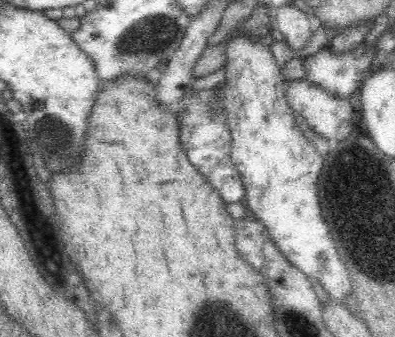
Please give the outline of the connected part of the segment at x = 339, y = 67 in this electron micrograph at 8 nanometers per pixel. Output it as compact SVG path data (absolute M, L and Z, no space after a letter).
M364 41L356 48L351 48L348 52L335 52L328 46L324 46L316 54L304 57L303 65L306 79L339 99L349 99L359 91L359 87L362 86L364 79L369 75L369 65L373 63L375 53L377 53L375 44L365 46Z

